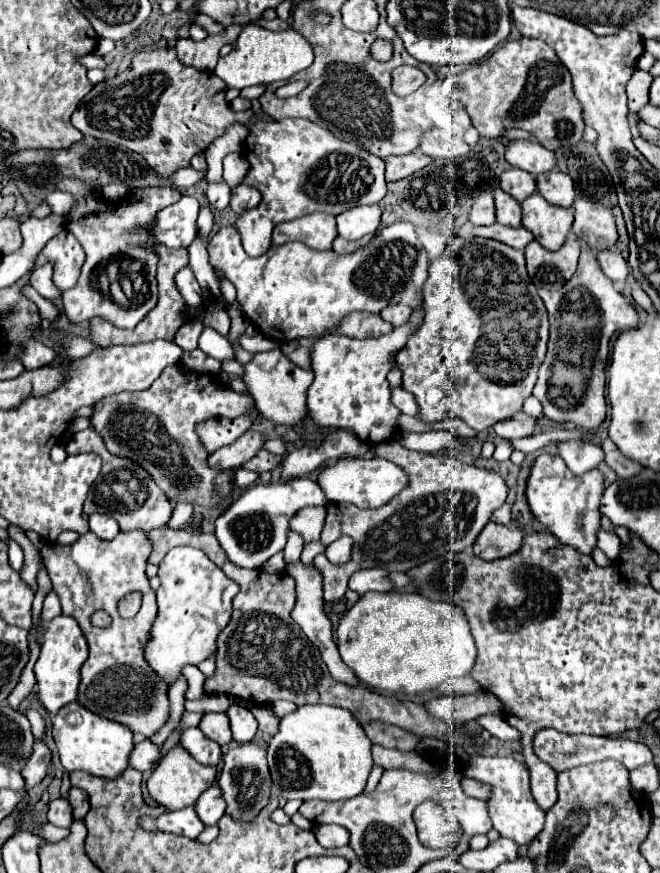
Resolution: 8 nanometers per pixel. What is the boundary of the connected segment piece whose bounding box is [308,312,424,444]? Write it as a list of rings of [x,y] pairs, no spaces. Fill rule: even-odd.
[[[412,312],[410,322],[380,338],[356,340],[348,336],[324,336],[312,350],[314,382],[308,388],[308,412],[320,428],[352,430],[364,444],[380,444],[396,436],[394,422],[400,416],[390,402],[386,374],[392,368],[392,354],[410,338],[412,330],[422,324],[424,312]]]

